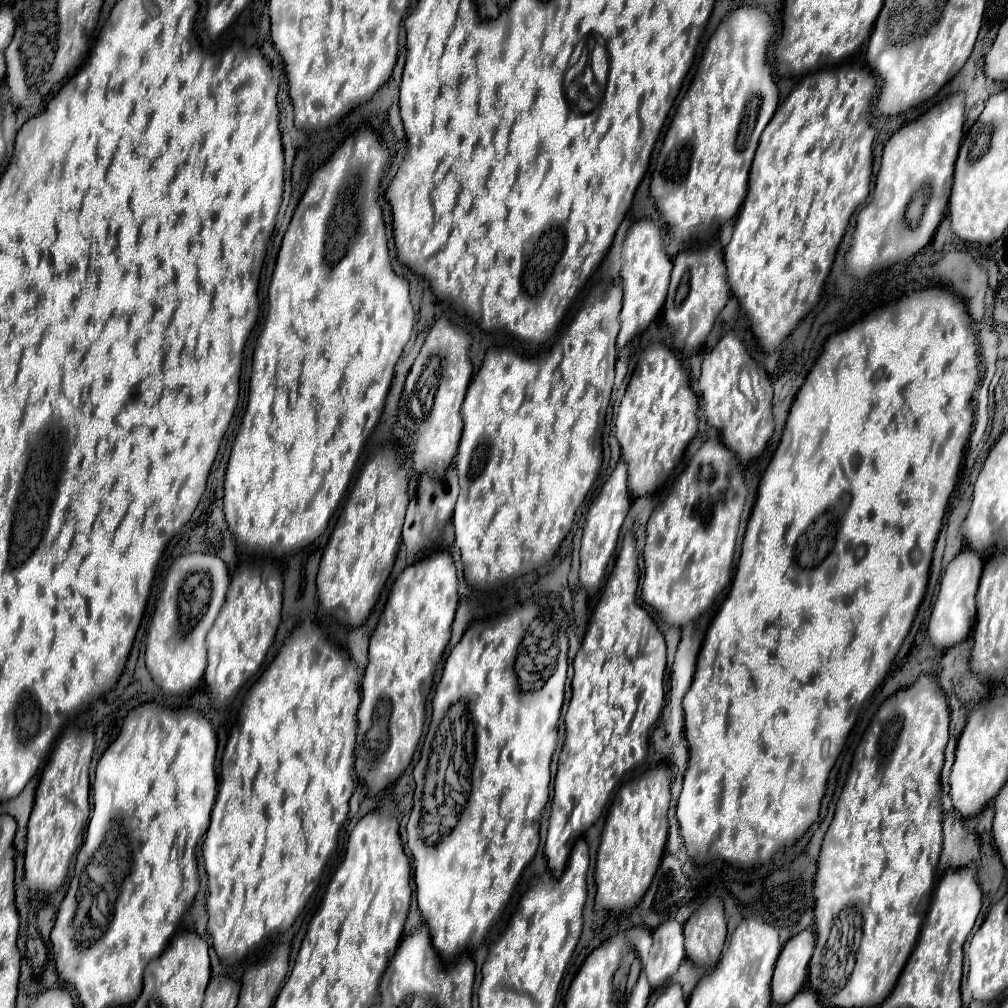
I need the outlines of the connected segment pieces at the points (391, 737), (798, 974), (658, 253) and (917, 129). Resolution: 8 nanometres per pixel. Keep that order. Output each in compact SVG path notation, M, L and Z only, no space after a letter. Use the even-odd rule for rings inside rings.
M438 551L410 567L396 579L384 613L370 637L370 663L362 681L362 703L358 709L358 739L354 771L366 785L368 795L374 797L388 785L396 783L404 769L410 765L426 721L426 697L430 693L434 671L450 641L450 627L458 607L458 577L448 551Z
M804 929L792 937L776 961L772 977L772 999L778 1005L786 1005L804 985L808 963L814 951L816 935L812 929Z
M650 219L636 221L628 229L624 249L622 249L620 277L622 277L622 289L624 289L624 307L620 313L622 329L618 335L618 349L624 349L636 335L646 331L648 325L654 321L654 317L660 313L668 293L670 271L672 271L672 261L664 251L660 227Z
M954 93L944 101L936 103L914 123L898 129L884 145L882 167L876 175L876 187L872 201L860 209L856 217L856 229L846 251L846 269L852 277L866 277L878 267L906 261L920 253L934 237L948 205L952 189L952 173L958 157L960 141L964 135L964 95ZM928 187L930 199L924 205L920 223L910 227L906 211L912 197Z

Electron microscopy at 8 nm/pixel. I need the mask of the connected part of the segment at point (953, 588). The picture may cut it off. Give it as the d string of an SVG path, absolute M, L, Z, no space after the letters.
M962 549L948 565L948 569L944 571L942 583L940 583L940 593L938 599L934 603L932 615L930 615L930 623L926 629L926 637L930 639L930 643L934 647L940 649L948 649L954 647L956 643L962 643L974 625L974 615L976 615L976 603L974 603L974 595L978 589L978 581L984 569L984 559L974 553L972 549Z

